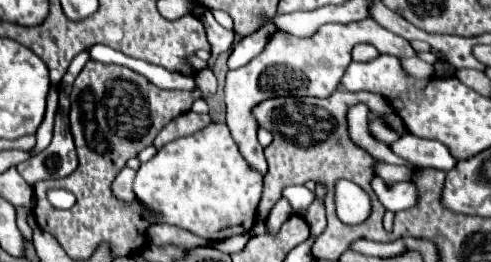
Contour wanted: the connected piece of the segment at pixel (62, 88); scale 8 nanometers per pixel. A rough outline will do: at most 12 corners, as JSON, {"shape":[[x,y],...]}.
{"shape":[[87,51],[71,61],[59,83],[59,111],[47,149],[17,166],[33,187],[77,169],[69,131],[69,93],[89,61]]}

